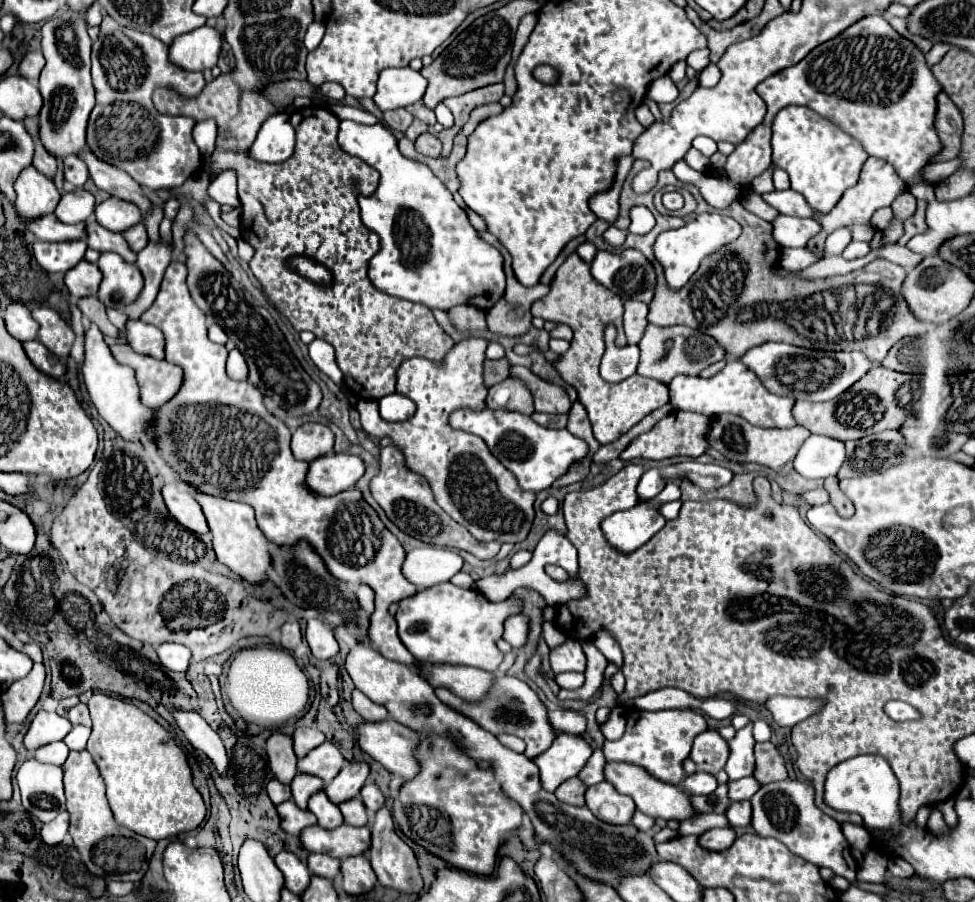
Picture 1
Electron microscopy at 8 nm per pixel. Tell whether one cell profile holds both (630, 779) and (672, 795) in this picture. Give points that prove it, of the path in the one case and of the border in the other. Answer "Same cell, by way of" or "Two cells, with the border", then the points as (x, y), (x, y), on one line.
Same cell, by way of (651, 784)

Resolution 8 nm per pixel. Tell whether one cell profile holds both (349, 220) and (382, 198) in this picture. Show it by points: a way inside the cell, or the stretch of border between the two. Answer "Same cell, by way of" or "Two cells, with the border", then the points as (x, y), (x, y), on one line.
Two cells, with the border (367, 162), (379, 171), (380, 181), (373, 195), (360, 196), (358, 198), (360, 216), (363, 223), (379, 235), (381, 247)

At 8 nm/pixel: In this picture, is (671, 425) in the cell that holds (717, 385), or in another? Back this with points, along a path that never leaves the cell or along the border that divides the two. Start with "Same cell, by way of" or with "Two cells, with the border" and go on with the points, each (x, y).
Two cells, with the border (674, 410), (700, 413), (712, 418)

